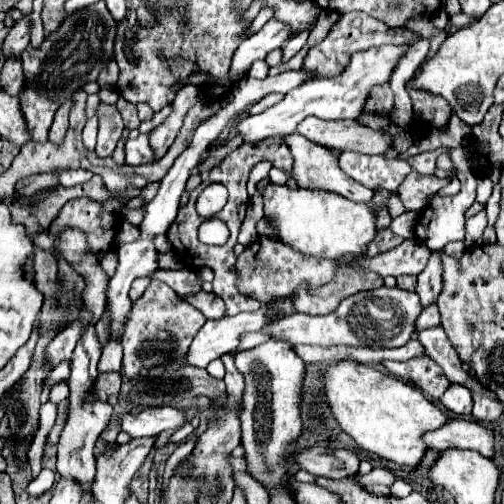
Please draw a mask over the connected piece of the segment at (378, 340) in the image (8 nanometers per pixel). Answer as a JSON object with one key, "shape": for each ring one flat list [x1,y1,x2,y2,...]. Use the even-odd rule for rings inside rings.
{"shape":[[377,288,371,292,359,292,355,296,345,298,339,308,327,316,309,316,309,314,293,314,285,316,275,324,261,328,261,332,241,334,239,350,255,348,267,338,275,336,279,340,287,340,293,346,297,344,317,344,317,346,335,346,335,344,351,344,351,346,369,346,369,348,397,348,403,346,411,334,417,316,421,314,421,302,415,292,405,292,399,288],[371,300,387,302,387,310,377,308]]}

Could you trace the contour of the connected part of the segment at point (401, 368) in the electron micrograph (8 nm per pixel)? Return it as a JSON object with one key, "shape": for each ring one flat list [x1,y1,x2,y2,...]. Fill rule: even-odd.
{"shape":[[417,356,405,362,391,362,383,360,381,362,389,372,395,372,395,376,409,380,417,388,425,392,425,396,439,400,441,394,447,390,449,380,441,372,441,366,437,366,429,356]]}

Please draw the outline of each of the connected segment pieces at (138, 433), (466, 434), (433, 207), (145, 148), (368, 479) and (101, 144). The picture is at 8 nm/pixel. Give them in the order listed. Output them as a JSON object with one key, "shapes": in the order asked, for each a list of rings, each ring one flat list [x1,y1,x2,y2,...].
{"shapes":[[[171,406,165,408,145,408,137,416,125,414,121,418,121,428,131,438,155,436,163,430,177,430,185,424,185,410,177,410]],[[463,418,451,420,443,428,425,434,423,440,429,444,431,450,449,450,449,448,475,450,485,458,493,458,495,454,493,430,481,426,477,420,463,420]],[[451,164,451,172,461,182,461,190,455,196,435,196,415,222,415,236,431,250,441,250,447,242,465,238,465,212,471,204,465,204,465,196,475,196,477,178,473,172,461,172]],[[139,134,135,140,127,140,125,144,125,164,139,166,149,164,153,158,153,150,149,146,149,134]],[[375,468,375,470,371,470,369,474,357,474,355,476,355,482,359,484,359,486,369,486,369,484,385,484,385,486,391,486,393,484,393,480,395,480,395,476,389,472,389,470,381,470,381,468]],[[101,104,97,110,97,118,99,118,99,138,97,138,97,156,107,158,113,154,121,132,123,132,123,120,117,112,117,108,109,108,107,104]]]}

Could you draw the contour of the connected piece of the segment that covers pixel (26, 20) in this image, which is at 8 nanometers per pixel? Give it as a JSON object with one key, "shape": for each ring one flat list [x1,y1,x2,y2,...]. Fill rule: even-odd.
{"shape":[[25,14,21,20,15,22,11,32,7,34,5,44,3,44,3,52,7,56,21,54,29,46,29,38,31,38,31,16]]}

